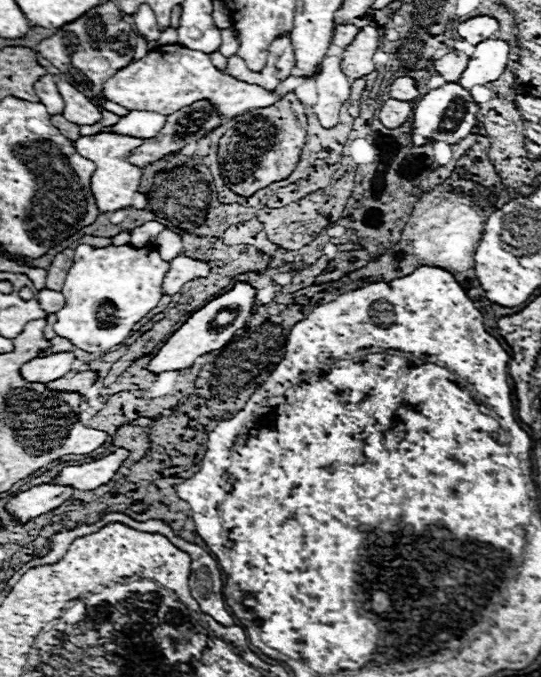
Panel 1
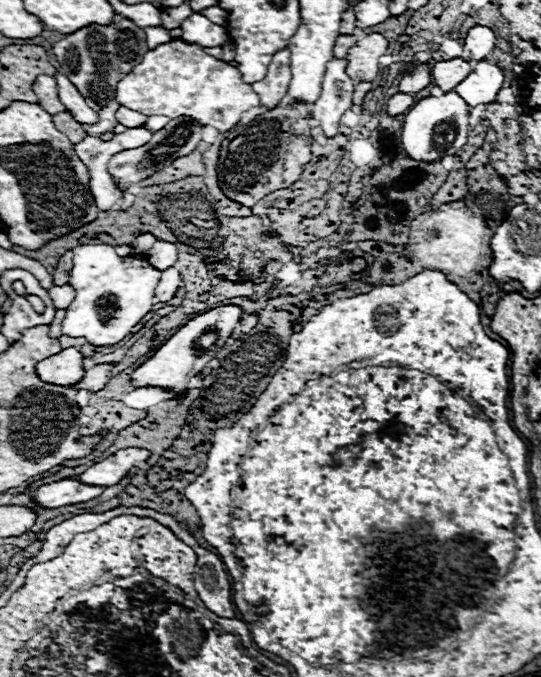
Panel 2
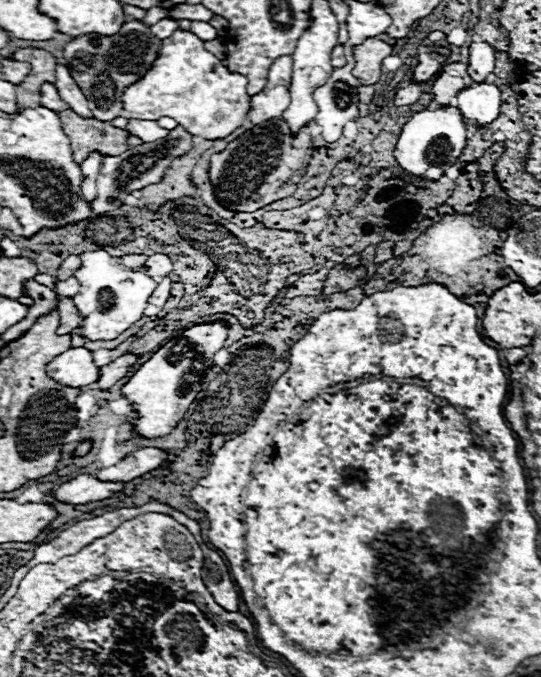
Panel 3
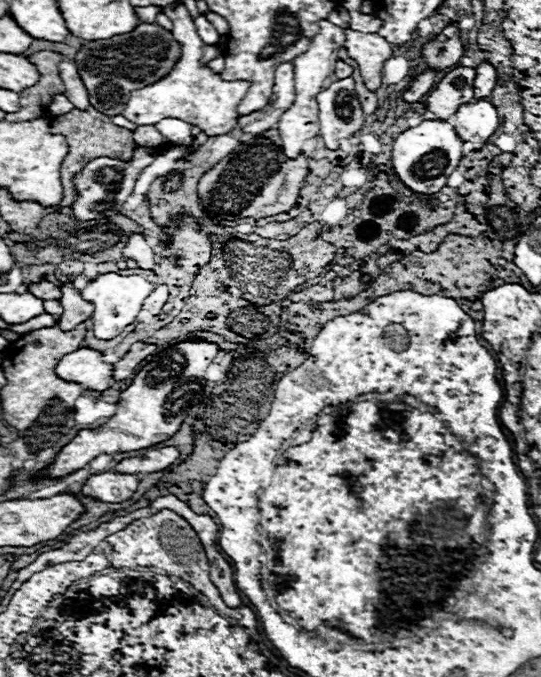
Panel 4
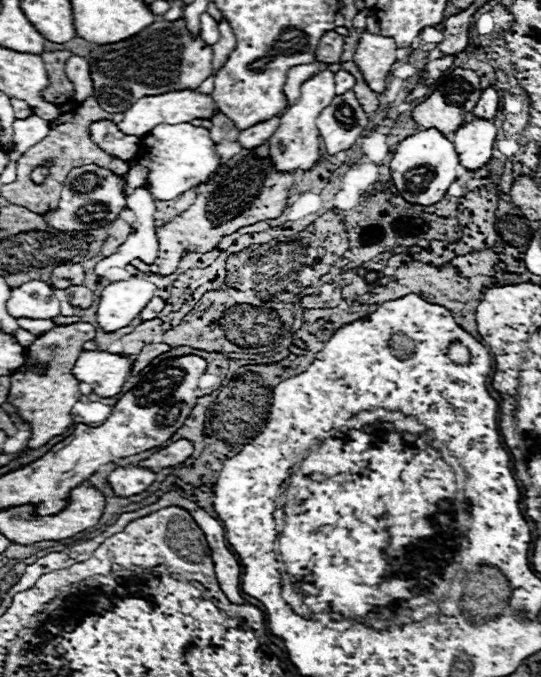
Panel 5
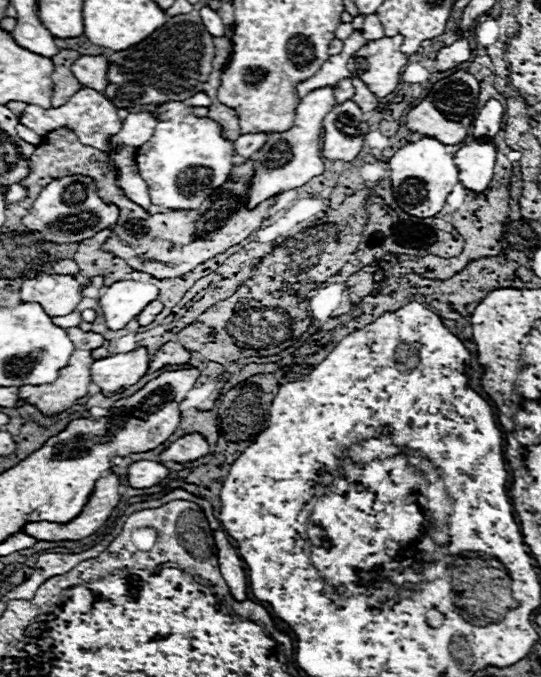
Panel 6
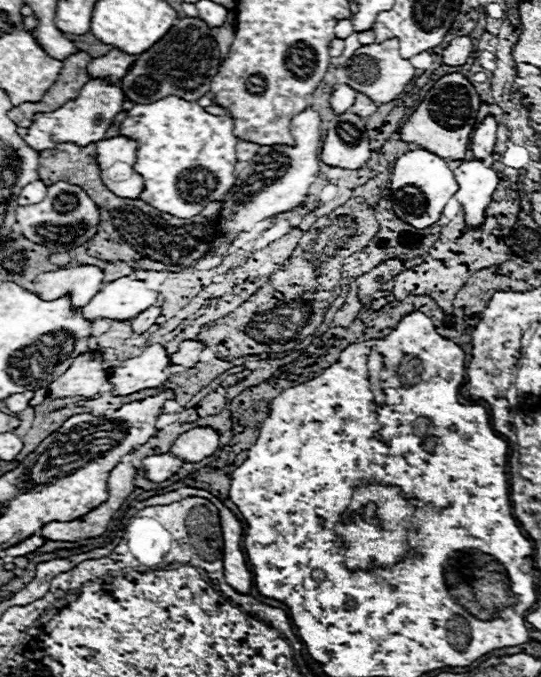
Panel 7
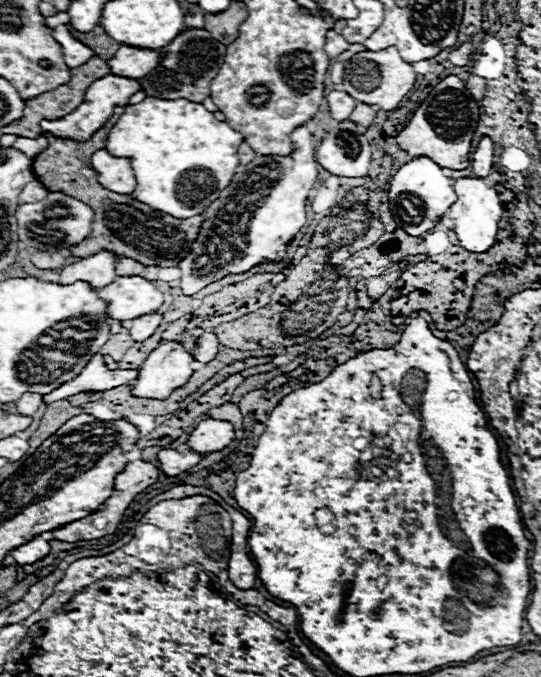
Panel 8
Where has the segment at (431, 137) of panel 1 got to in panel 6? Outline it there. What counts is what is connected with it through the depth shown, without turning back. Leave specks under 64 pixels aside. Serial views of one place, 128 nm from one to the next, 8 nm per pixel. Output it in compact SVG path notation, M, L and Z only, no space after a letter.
M420 138L418 142L408 142L390 158L390 180L392 180L392 194L396 204L410 216L416 218L434 218L452 188L458 184L458 168L454 164L452 154L446 146L442 146L434 138Z

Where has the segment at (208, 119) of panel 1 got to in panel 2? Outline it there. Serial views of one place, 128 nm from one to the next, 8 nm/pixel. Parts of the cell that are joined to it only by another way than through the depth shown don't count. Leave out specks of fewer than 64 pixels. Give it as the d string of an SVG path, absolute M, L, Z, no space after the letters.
M174 118L166 124L166 128L154 132L154 138L148 144L144 144L140 148L134 148L134 150L124 150L124 152L114 154L108 162L108 172L114 178L116 186L122 192L126 192L132 184L136 184L144 178L150 178L150 176L158 174L160 170L164 170L160 166L166 166L170 160L182 158L182 156L190 154L192 150L196 150L196 146L202 140L200 132L202 132L202 126L198 126L198 122L194 122L192 118Z

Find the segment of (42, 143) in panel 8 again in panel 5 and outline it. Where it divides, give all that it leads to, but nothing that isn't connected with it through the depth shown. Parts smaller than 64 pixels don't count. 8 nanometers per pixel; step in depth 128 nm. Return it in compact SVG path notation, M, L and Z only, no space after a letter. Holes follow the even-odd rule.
M10 98L10 102L12 102L12 106L14 106L14 114L16 114L16 118L18 118L18 120L24 120L24 118L32 116L32 110L30 110L30 106L28 106L24 100ZM96 120L90 124L90 138L98 148L106 150L110 156L116 156L124 162L134 162L140 150L142 140L134 136L124 136L118 130L118 124L112 120Z

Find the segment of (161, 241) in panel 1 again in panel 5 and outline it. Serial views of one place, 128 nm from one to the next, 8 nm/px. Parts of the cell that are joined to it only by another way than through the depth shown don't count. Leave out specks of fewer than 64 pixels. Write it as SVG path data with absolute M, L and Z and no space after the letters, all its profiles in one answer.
M140 186L134 188L132 194L128 196L128 208L134 214L134 224L132 224L132 234L128 236L128 240L120 246L120 250L98 262L96 266L96 274L104 274L108 268L124 268L126 264L130 264L134 258L144 260L146 264L156 260L158 254L158 242L156 242L156 234L154 234L154 200L150 196L150 192Z

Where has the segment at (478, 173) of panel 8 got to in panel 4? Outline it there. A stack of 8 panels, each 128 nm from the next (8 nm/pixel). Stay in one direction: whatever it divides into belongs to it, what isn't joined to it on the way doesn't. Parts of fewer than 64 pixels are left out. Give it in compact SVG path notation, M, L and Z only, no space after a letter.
M484 62L476 68L476 80L474 80L474 100L490 98L492 90L496 86L496 70Z

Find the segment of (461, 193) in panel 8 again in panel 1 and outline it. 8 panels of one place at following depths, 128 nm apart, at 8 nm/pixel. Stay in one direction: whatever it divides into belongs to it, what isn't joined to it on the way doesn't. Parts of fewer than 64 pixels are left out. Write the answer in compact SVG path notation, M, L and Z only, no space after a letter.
M488 38L474 48L474 54L462 72L458 84L466 90L472 90L476 84L488 84L498 80L508 62L508 44L496 38Z

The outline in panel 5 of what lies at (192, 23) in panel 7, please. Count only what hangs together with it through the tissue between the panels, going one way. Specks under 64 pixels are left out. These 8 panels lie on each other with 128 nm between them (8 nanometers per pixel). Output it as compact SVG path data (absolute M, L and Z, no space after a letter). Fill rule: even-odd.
M158 20L148 26L136 38L122 40L118 44L94 46L90 56L90 72L94 82L94 98L102 110L116 114L124 112L142 96L164 94L170 90L196 90L212 74L212 48L202 36L192 36L186 28L186 20ZM122 88L122 90L102 90Z

